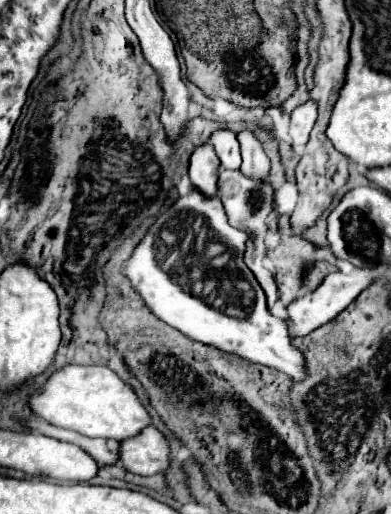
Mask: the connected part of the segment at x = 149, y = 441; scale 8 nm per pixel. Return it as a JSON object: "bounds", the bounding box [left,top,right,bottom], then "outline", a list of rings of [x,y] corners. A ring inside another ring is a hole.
{"bounds":[120,425,168,475],"outline":[[[152,425],[142,429],[138,437],[120,441],[120,465],[136,475],[156,475],[168,467],[168,441]]]}

